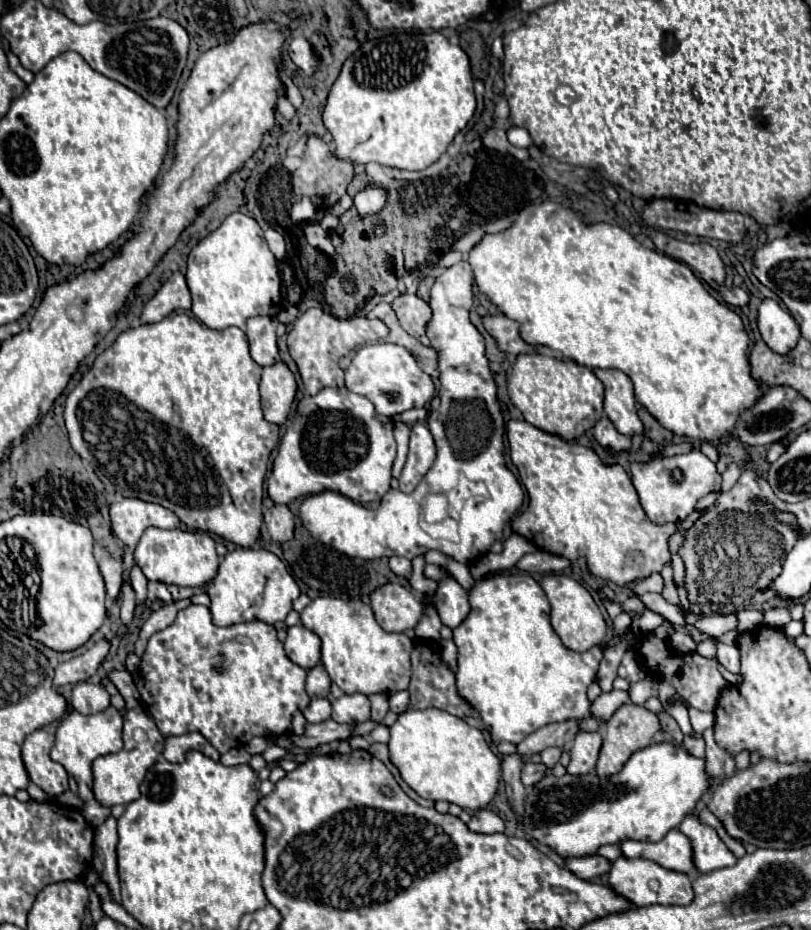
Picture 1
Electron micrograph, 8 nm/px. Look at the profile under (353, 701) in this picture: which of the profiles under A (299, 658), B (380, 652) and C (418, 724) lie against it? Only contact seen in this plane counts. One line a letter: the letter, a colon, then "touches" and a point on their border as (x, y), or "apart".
A: apart
B: touches (357, 692)
C: apart

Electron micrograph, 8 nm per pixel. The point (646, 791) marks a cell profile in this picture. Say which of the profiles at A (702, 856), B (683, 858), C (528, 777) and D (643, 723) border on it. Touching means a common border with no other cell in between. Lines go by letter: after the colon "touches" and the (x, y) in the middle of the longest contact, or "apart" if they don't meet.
A: touches (683, 819)
B: touches (647, 840)
C: touches (537, 781)
D: touches (624, 763)

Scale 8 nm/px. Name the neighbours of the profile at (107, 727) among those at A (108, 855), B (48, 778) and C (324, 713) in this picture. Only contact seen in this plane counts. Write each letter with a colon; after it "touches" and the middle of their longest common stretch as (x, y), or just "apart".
A: touches (103, 821)
B: touches (63, 767)
C: apart

